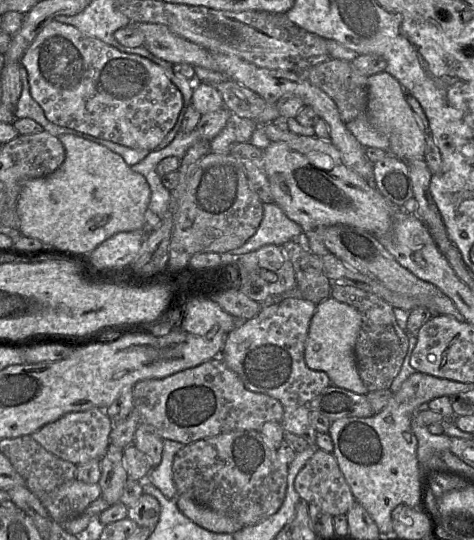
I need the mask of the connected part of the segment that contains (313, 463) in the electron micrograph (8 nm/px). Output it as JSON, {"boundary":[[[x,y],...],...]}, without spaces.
{"boundary":[[[316,449],[313,456],[298,472],[294,487],[301,500],[306,501],[308,504],[316,505],[320,510],[331,516],[346,515],[349,509],[356,503],[335,456],[321,449]]]}

